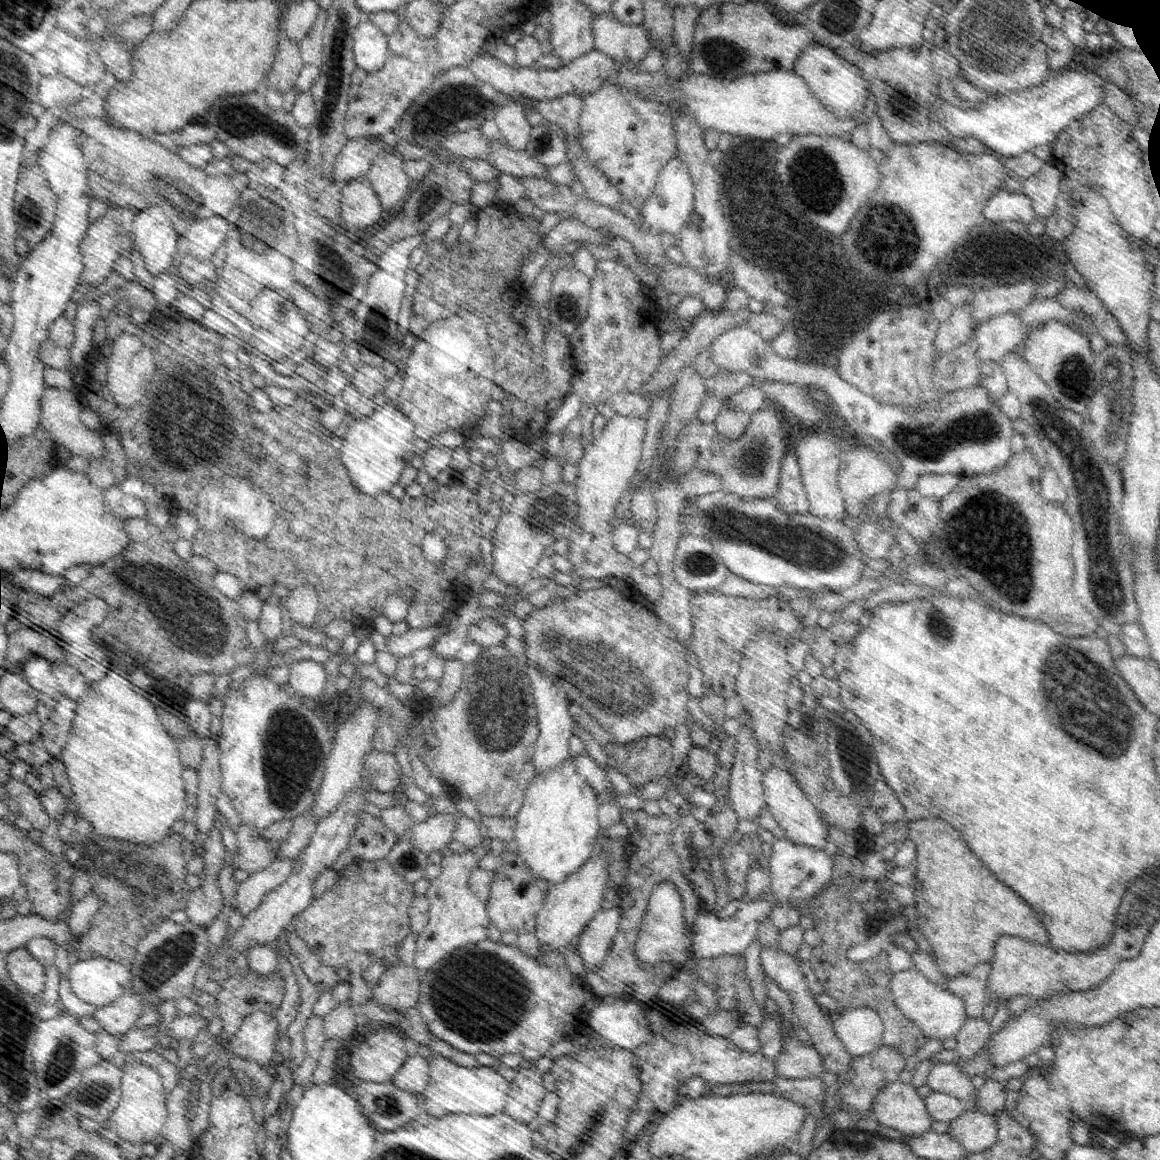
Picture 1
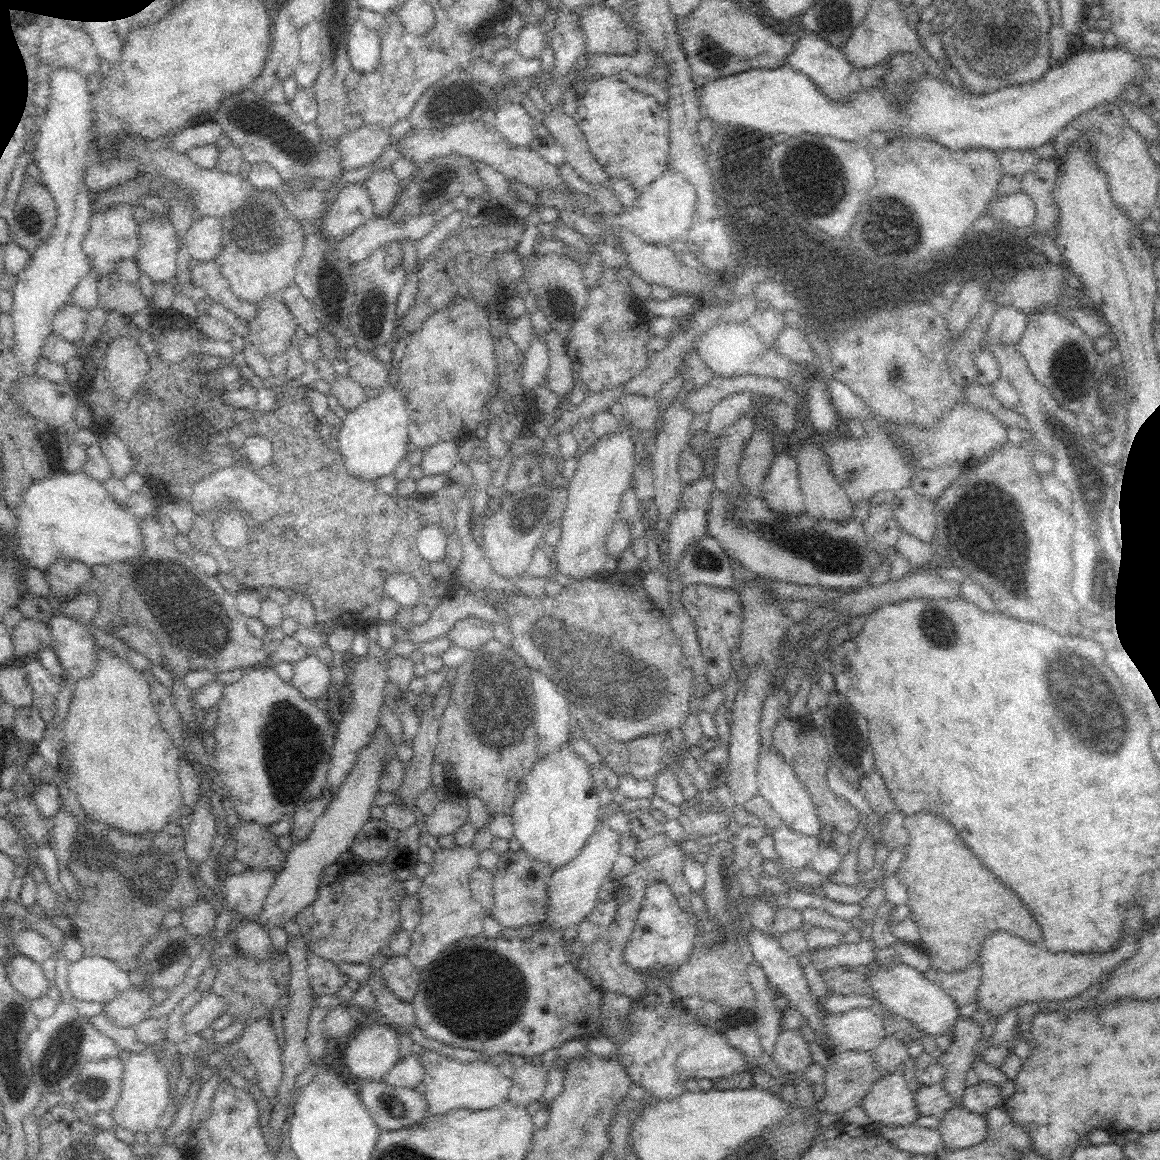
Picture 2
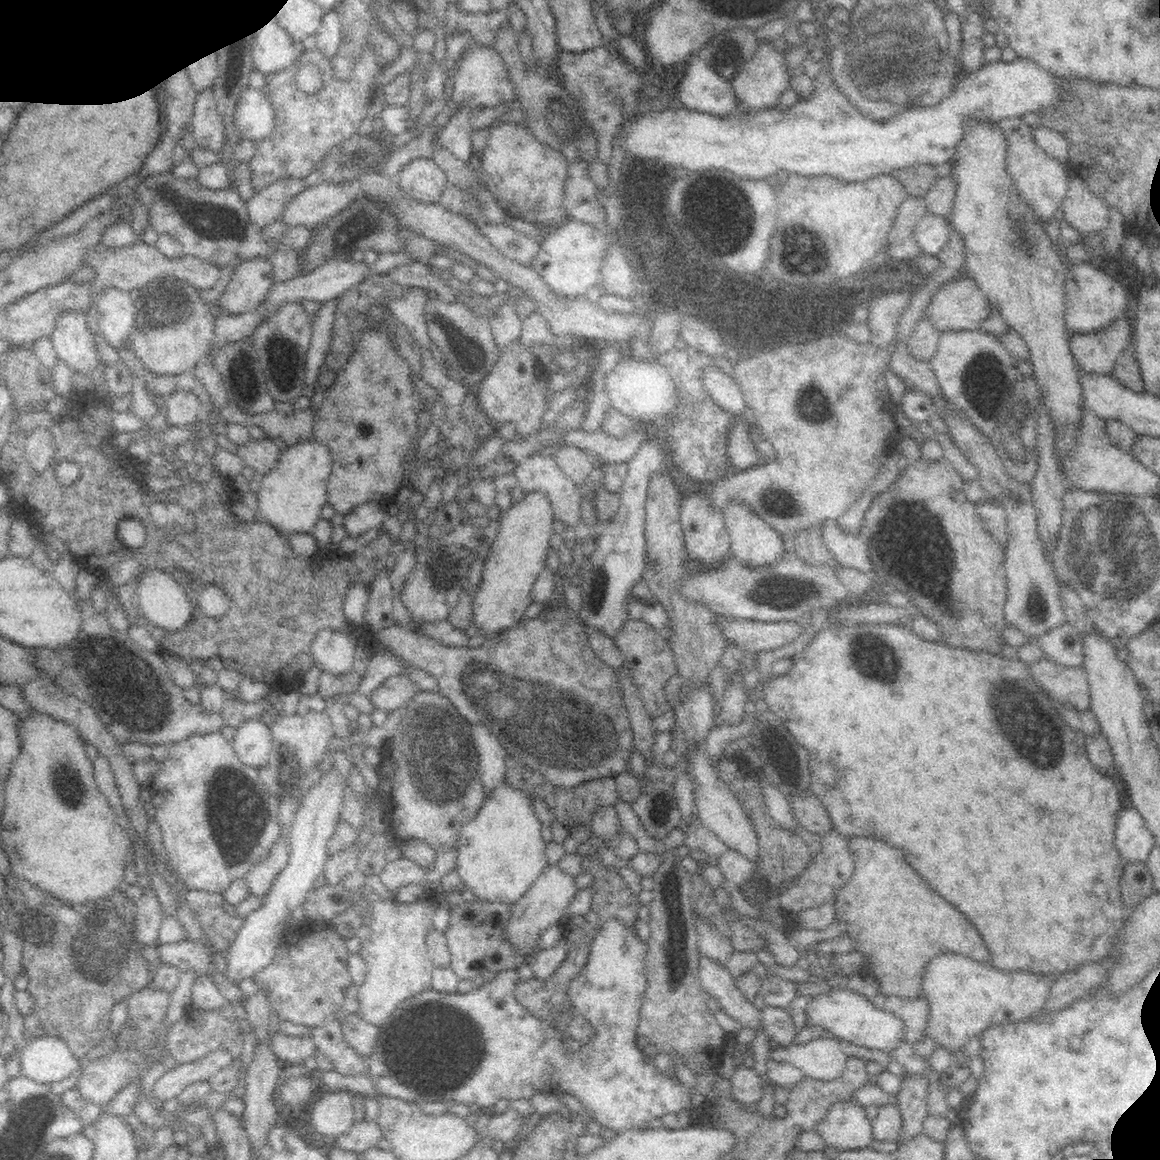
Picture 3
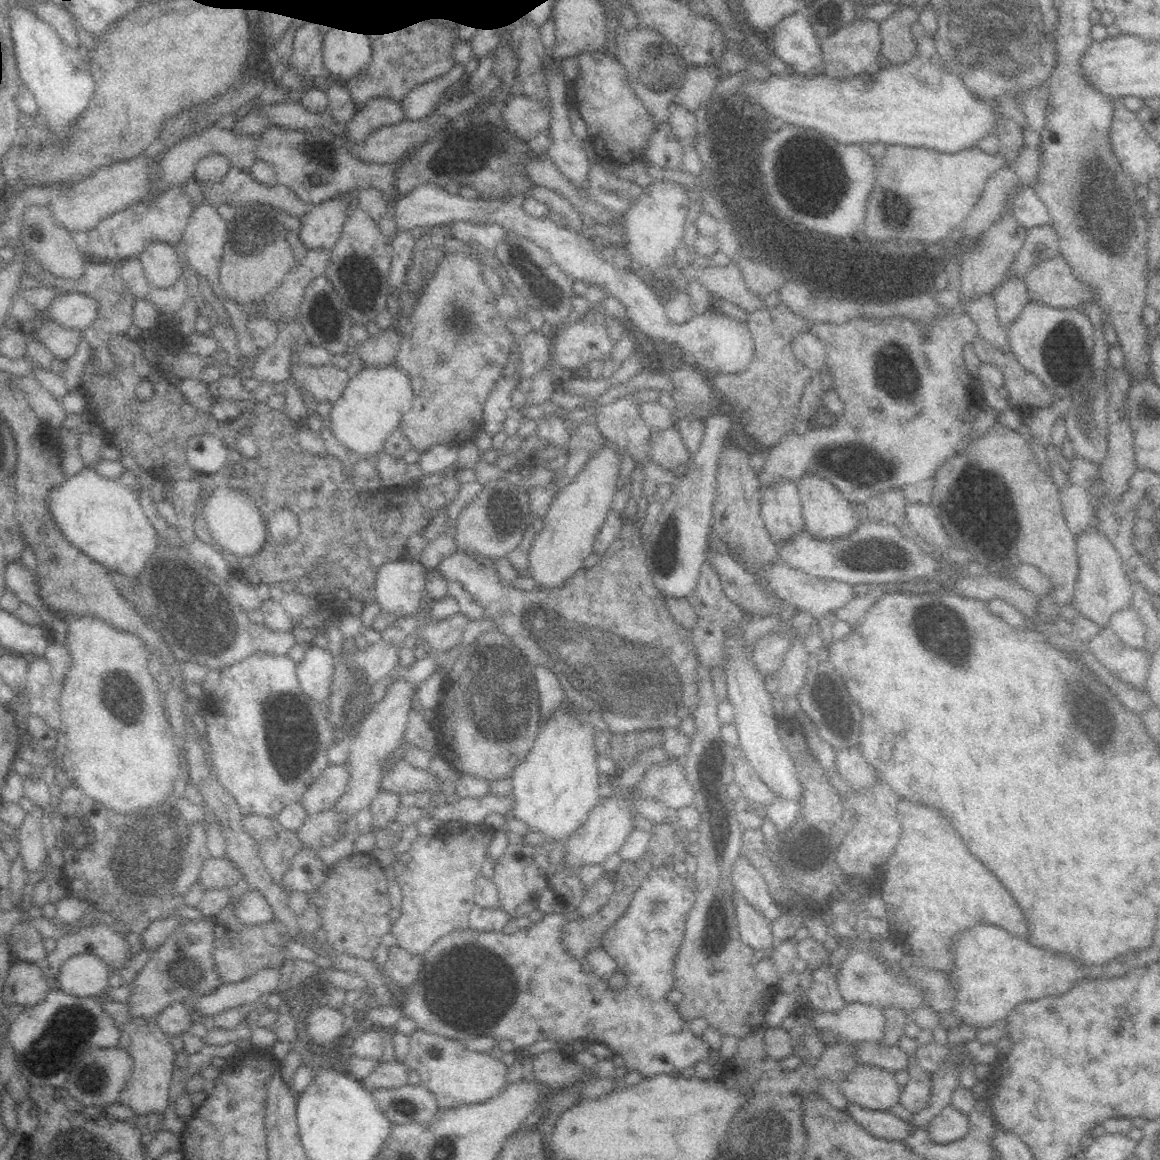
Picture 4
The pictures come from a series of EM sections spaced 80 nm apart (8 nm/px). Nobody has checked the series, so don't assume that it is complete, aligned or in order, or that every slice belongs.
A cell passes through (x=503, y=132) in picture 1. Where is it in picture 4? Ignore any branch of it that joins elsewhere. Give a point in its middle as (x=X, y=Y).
(x=524, y=119)

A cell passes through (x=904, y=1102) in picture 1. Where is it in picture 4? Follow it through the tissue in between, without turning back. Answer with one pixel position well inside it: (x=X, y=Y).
(x=871, y=1088)

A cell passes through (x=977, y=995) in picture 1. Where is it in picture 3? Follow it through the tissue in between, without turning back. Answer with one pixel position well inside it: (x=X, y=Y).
(x=915, y=1012)

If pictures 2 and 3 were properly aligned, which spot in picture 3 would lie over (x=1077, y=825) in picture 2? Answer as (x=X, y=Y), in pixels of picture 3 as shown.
(x=1025, y=844)

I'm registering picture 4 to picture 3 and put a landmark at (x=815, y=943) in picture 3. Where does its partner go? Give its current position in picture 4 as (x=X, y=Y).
(x=861, y=910)

